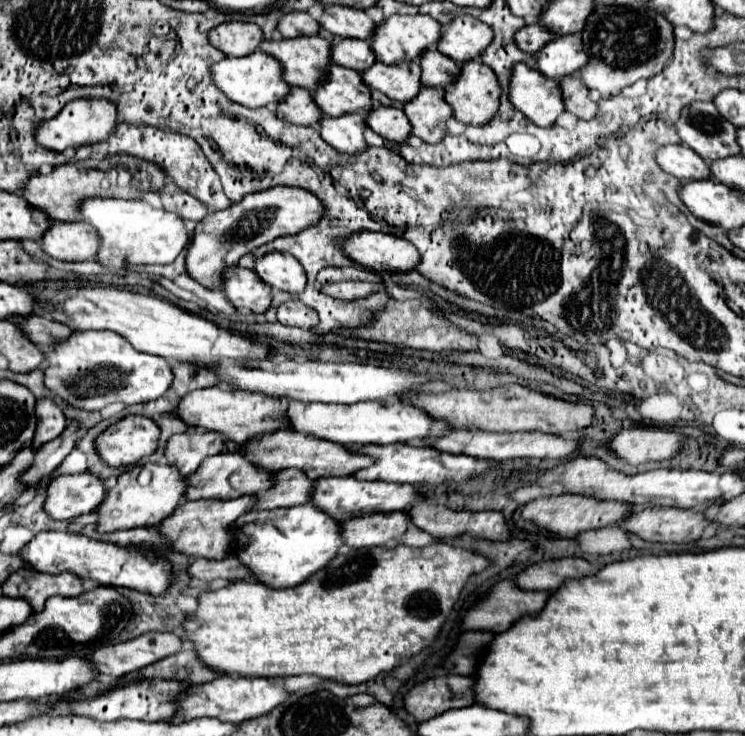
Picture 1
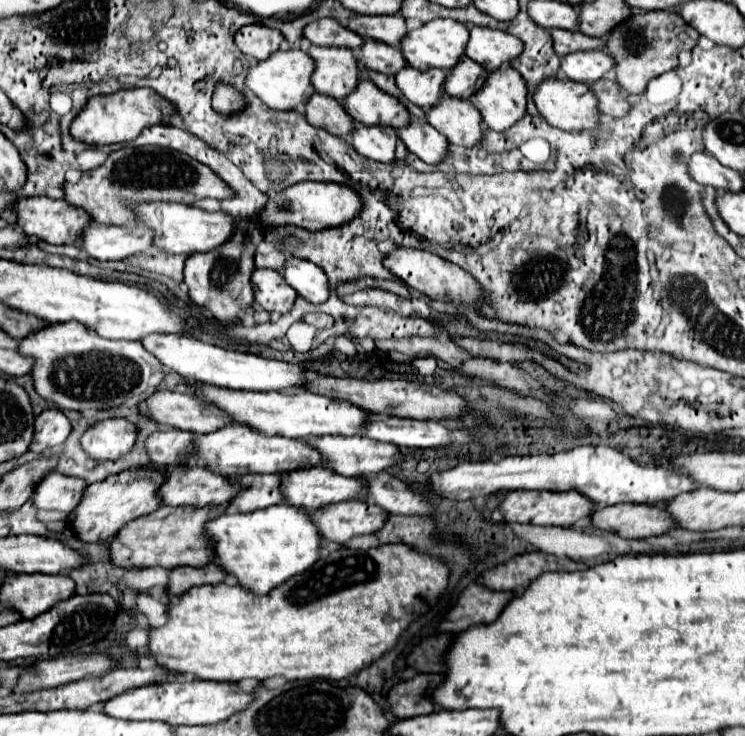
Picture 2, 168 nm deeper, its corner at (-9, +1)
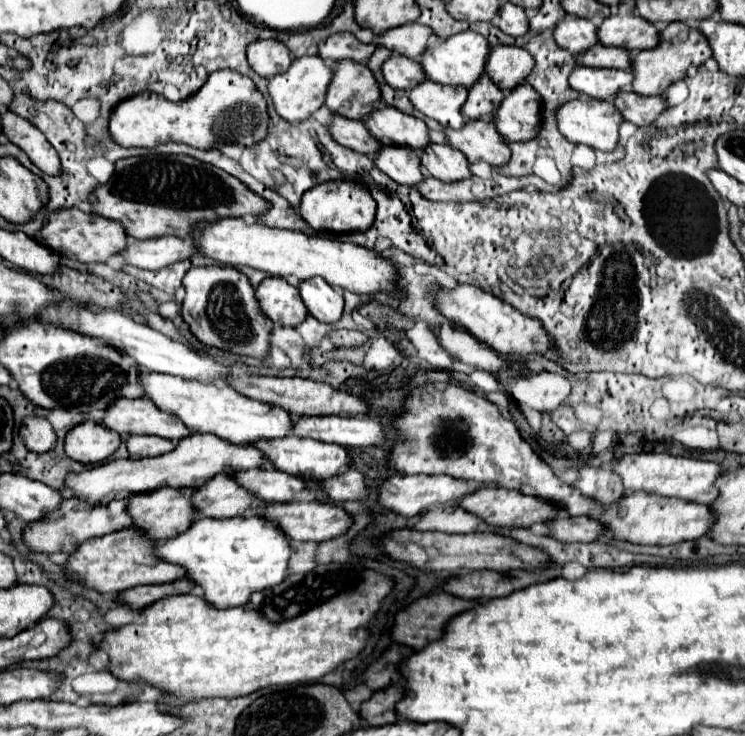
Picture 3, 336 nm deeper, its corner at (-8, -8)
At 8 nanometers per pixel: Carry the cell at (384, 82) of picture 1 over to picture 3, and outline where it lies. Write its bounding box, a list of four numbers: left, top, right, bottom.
[409,80,467,128]

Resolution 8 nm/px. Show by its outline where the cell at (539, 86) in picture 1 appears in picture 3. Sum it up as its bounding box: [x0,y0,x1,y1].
[557,98,623,152]

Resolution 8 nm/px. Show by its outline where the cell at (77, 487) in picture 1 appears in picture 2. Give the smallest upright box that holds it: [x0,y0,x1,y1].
[34,471,88,513]

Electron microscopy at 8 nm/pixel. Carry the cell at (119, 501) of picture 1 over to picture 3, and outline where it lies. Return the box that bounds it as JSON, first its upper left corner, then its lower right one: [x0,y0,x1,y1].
[23,498,131,554]

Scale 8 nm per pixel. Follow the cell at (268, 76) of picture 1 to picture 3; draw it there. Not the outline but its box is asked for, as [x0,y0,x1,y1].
[269,56,333,122]

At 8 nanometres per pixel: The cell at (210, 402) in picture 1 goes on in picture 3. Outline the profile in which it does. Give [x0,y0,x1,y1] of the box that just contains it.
[103,398,191,440]

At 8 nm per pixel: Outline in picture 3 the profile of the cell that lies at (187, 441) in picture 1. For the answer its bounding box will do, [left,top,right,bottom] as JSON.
[125,436,175,460]

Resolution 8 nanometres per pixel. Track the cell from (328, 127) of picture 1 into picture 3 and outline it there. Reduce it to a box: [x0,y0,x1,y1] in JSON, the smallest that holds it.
[375,146,425,186]

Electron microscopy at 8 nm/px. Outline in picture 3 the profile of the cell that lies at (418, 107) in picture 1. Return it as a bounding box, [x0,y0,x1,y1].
[447,120,511,166]

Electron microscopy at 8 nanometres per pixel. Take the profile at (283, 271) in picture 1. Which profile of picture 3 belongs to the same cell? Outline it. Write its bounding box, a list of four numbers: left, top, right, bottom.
[299,278,343,322]

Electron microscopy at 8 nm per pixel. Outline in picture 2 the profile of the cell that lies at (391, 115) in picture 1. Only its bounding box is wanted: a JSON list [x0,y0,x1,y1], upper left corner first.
[396,119,448,163]

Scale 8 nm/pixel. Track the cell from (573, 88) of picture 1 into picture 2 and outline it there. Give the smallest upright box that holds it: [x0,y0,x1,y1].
[590,77,630,117]

